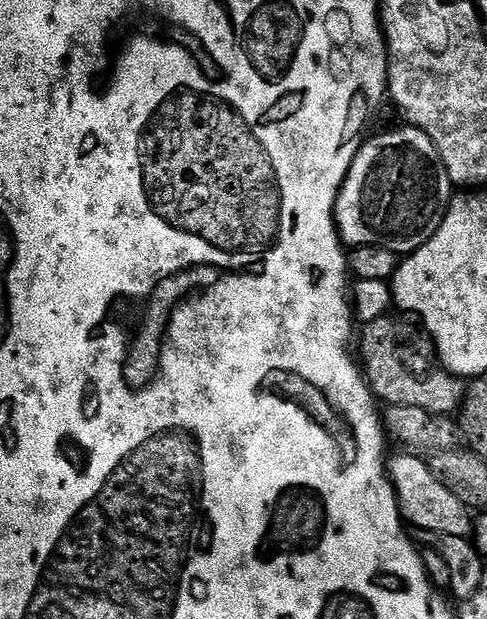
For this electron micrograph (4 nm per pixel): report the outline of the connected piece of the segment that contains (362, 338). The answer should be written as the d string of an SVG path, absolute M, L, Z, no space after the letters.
M394 316L366 323L357 334L357 354L361 359L363 377L371 393L387 406L409 404L409 408L425 408L425 412L454 415L463 405L464 379L446 370L431 335L420 327L419 330L398 322Z

